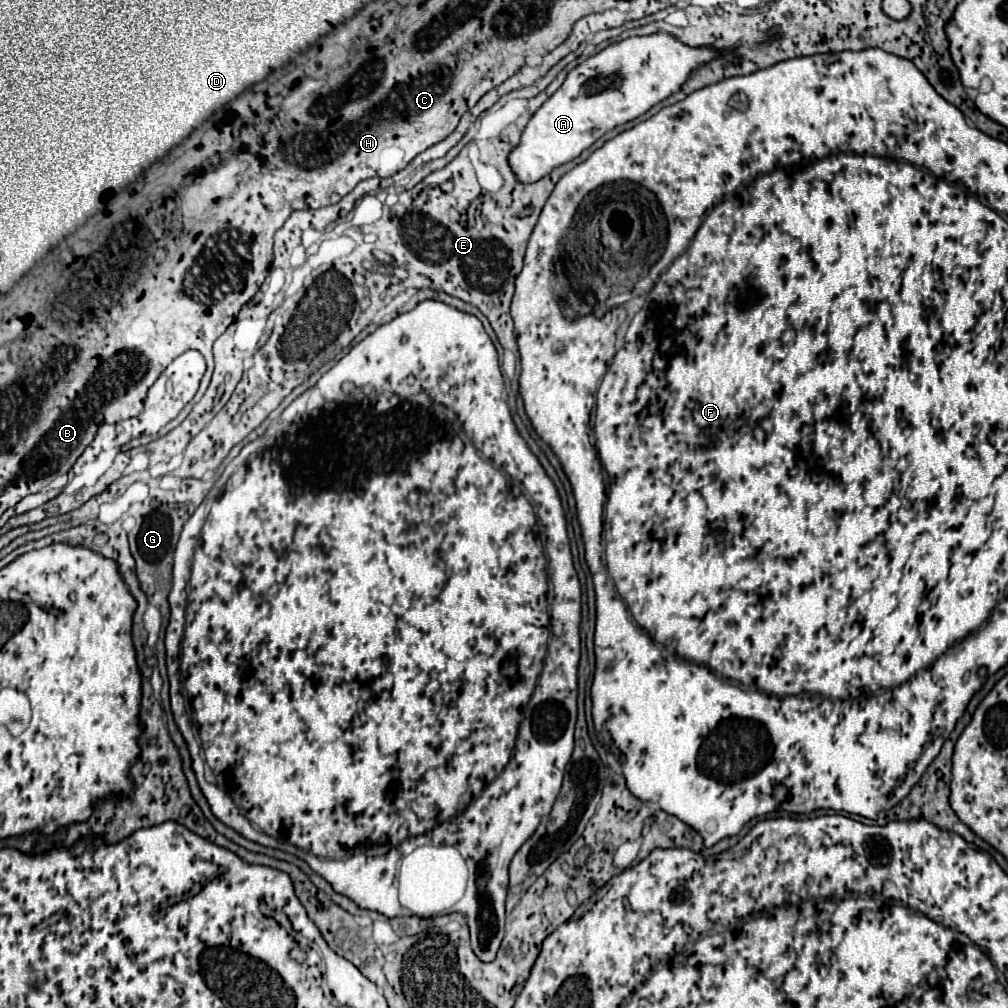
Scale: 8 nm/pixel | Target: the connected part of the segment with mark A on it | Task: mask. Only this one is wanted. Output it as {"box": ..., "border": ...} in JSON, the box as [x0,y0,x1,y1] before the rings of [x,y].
{"box":[508,32,714,184],"border":[[[658,32],[632,36],[606,46],[572,68],[564,84],[534,112],[522,132],[520,144],[510,152],[508,164],[522,184],[538,182],[554,168],[578,158],[614,126],[630,122],[654,104],[678,92],[690,74],[714,60],[714,46],[688,46],[676,36]]]}

